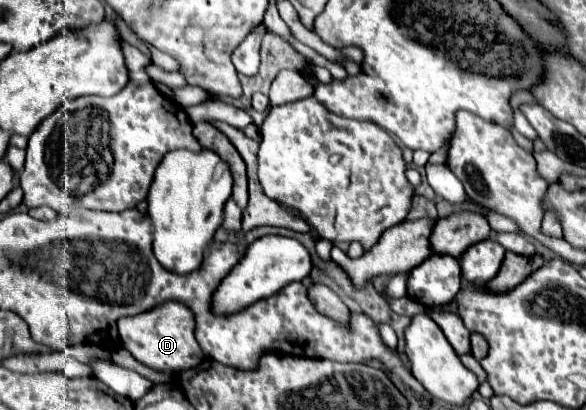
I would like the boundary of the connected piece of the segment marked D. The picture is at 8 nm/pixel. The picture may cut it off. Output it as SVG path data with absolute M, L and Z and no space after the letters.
M166 302L148 312L118 320L118 332L124 342L124 348L138 362L158 372L180 372L186 368L196 368L204 360L200 344L194 336L194 328L194 314L182 302Z

